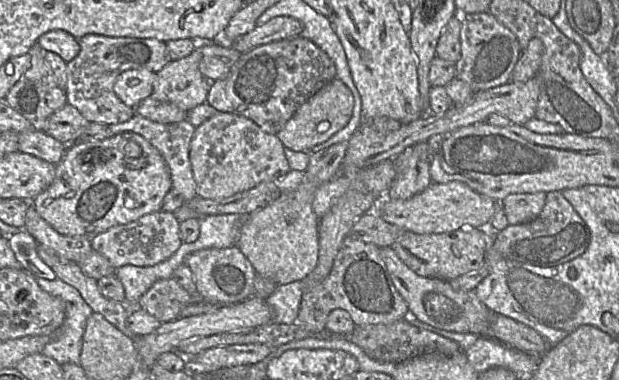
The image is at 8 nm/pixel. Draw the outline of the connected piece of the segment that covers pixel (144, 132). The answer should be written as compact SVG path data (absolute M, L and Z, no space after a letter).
M135 114L128 121L118 124L92 122L78 137L77 142L104 140L123 132L133 132L141 135L160 152L169 168L172 189L181 194L185 202L188 202L198 195L196 182L193 177L193 172L189 160L190 142L194 135L194 131L195 127L187 120L176 123L163 124Z

